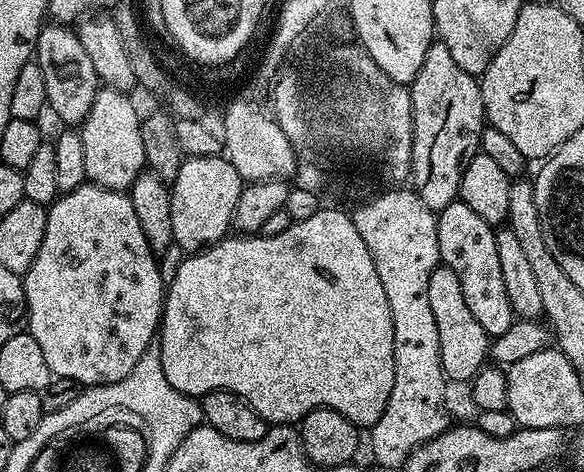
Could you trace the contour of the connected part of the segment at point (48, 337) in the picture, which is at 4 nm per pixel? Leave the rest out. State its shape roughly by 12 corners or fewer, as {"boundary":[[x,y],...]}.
{"boundary":[[131,197],[47,207],[27,333],[50,372],[114,384],[166,283]]}

